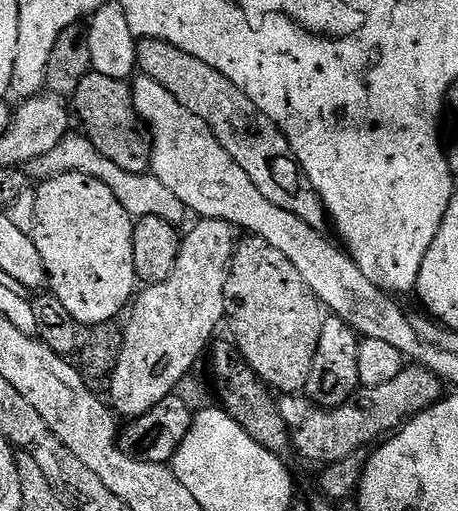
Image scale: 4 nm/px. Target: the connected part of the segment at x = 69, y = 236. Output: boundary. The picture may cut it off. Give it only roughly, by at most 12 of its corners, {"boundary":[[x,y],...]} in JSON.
{"boundary":[[69,172],[37,185],[32,235],[80,326],[136,296],[135,217]]}

